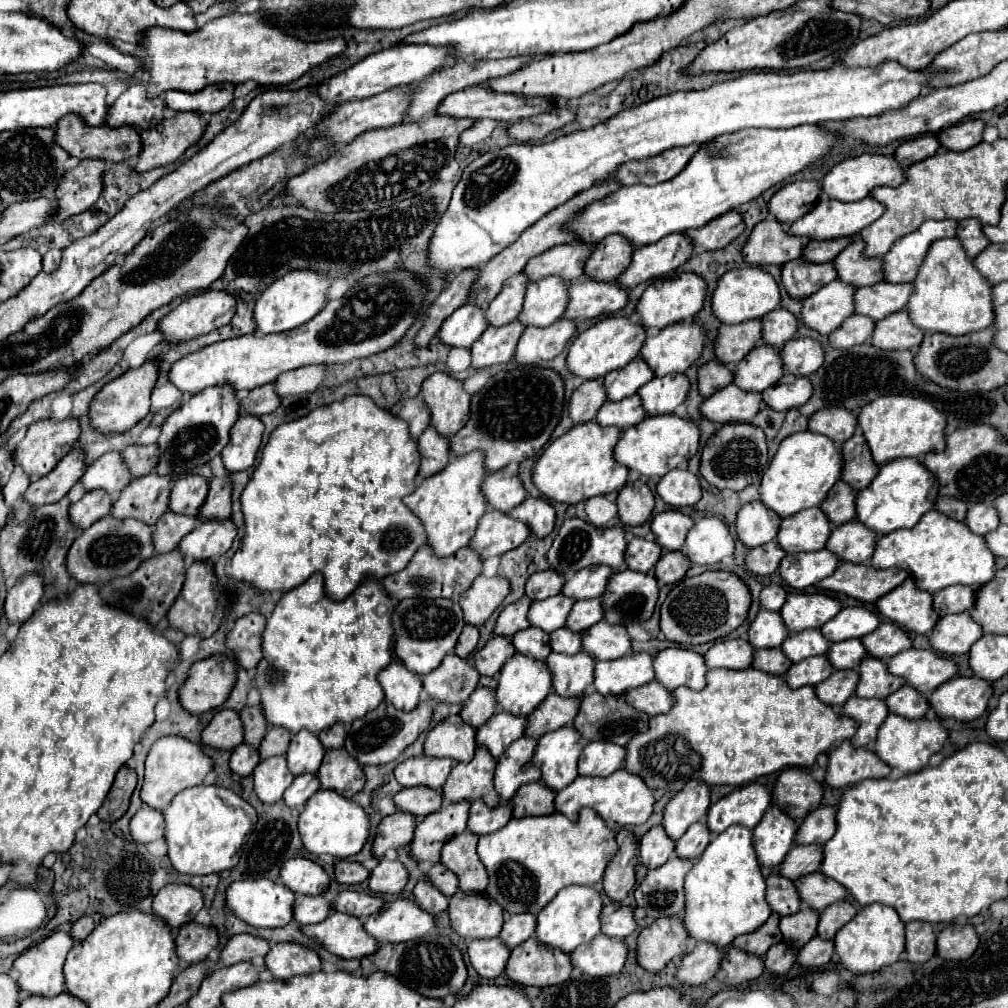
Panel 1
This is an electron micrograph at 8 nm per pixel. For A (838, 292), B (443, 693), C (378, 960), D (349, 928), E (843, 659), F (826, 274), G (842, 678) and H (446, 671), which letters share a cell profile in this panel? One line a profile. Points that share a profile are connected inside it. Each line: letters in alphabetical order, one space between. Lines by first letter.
A
B H
C
D
E
F
G

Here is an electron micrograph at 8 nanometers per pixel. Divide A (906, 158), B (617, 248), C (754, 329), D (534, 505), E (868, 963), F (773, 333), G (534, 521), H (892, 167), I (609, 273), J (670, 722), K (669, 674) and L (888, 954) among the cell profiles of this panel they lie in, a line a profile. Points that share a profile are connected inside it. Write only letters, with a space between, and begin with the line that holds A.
A
B I
C
D G
E L
F
H
J
K

